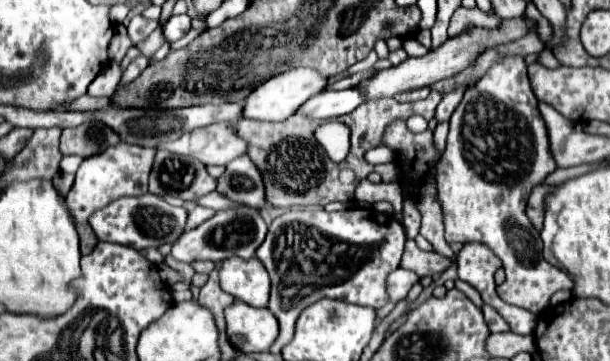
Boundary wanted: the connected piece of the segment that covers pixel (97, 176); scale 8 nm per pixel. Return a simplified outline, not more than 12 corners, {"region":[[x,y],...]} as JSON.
{"region":[[118,143],[82,161],[66,195],[76,223],[148,193],[156,151]]}

